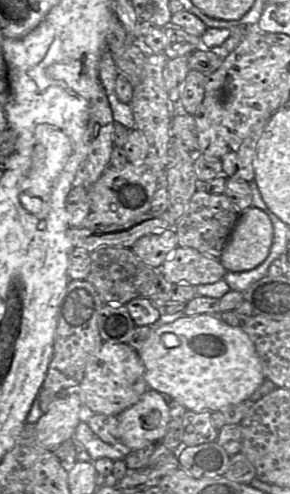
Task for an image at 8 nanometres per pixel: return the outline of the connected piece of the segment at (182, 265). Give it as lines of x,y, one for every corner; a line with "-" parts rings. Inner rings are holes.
177,247
169,260
153,268
171,284
199,286
220,281
226,269
220,259
210,258
196,249

